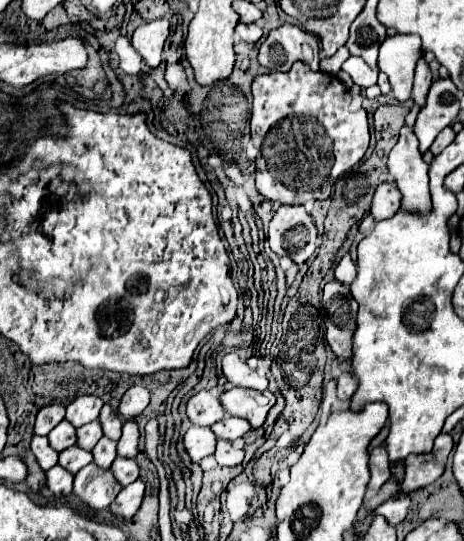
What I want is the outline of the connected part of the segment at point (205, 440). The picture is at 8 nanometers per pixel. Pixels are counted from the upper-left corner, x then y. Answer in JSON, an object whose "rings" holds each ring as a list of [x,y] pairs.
{"rings":[[[190,427],[184,435],[184,449],[192,461],[200,461],[202,457],[212,455],[214,445],[216,435],[210,431],[210,427]]]}

